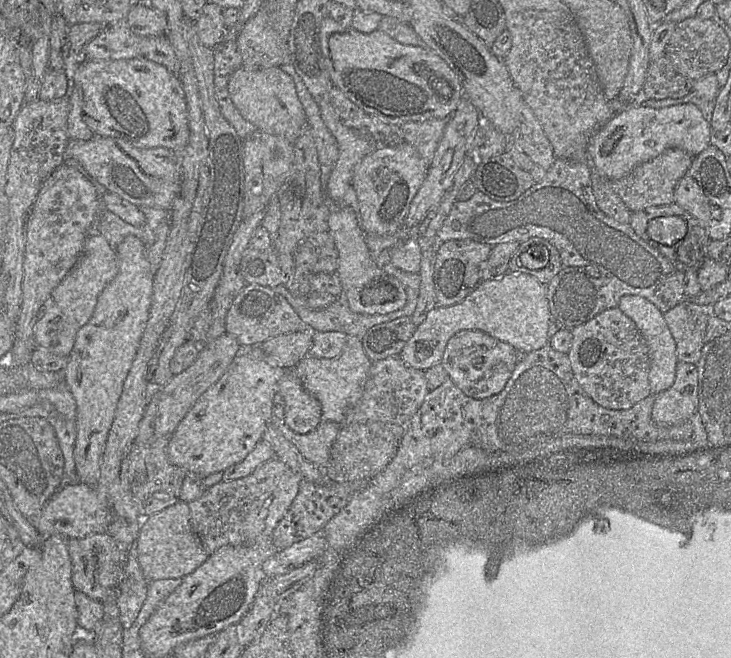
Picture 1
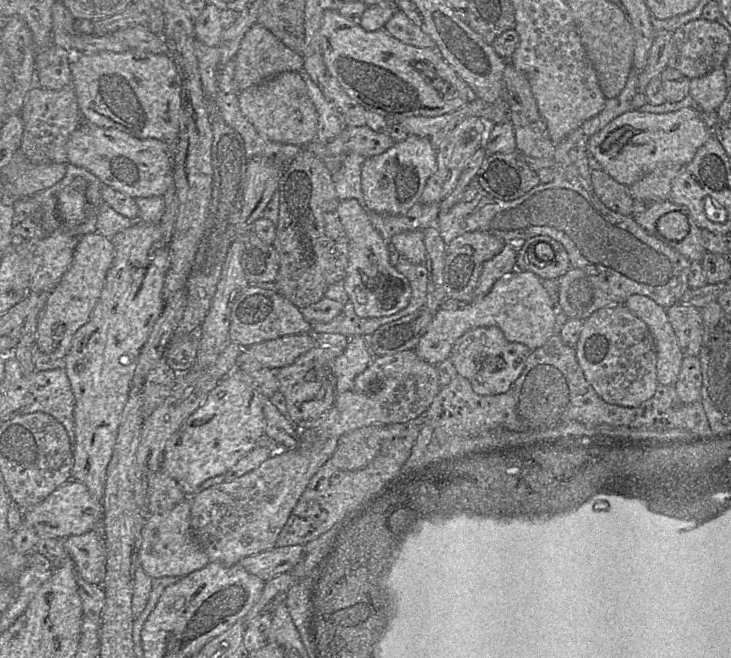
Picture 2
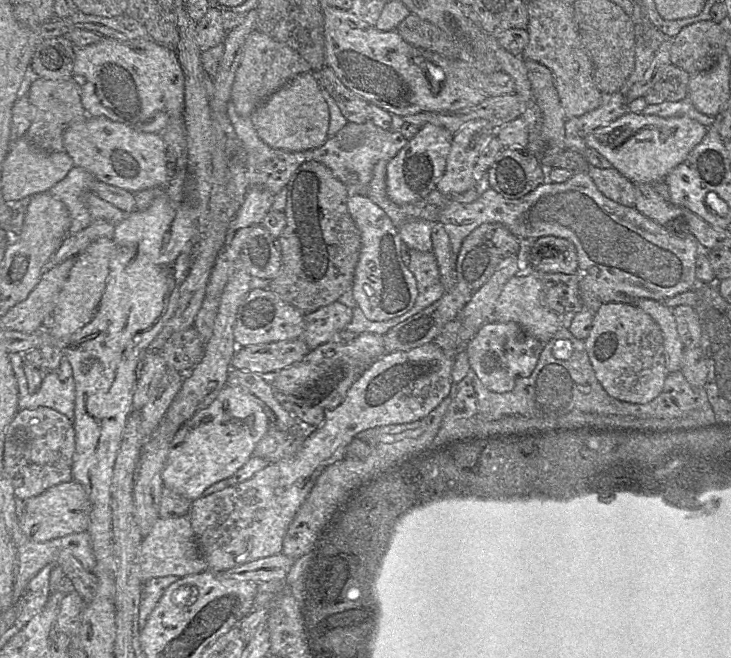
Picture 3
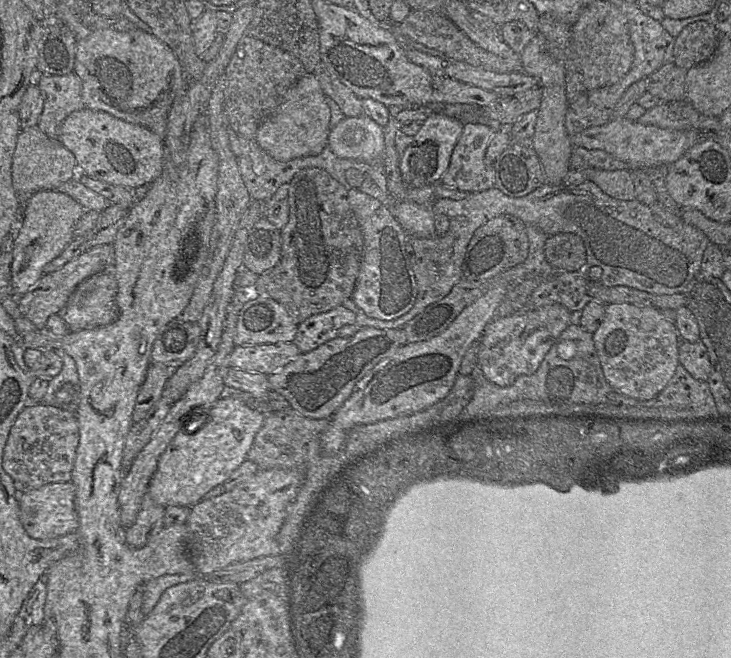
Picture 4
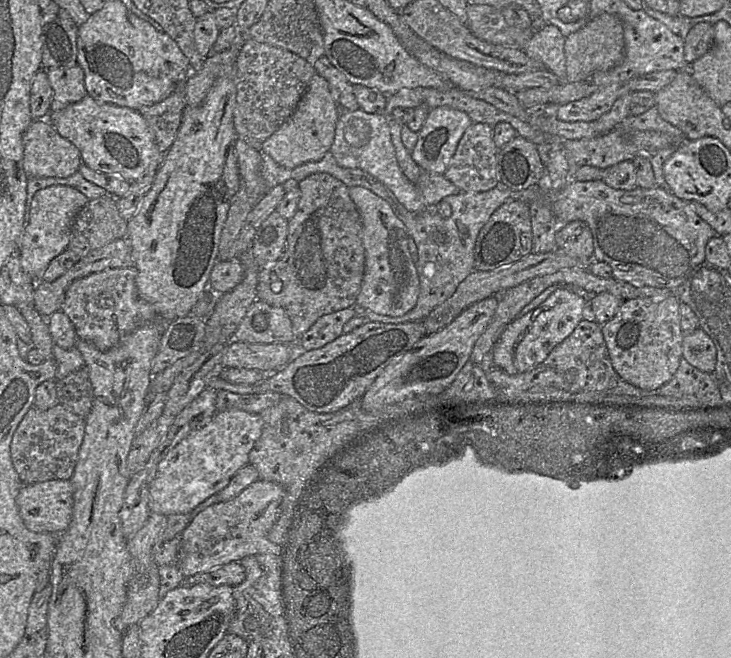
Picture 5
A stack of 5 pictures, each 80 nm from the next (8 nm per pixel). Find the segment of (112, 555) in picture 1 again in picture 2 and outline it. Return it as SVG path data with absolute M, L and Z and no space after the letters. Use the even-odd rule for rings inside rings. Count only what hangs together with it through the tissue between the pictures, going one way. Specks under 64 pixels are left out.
M102 529L62 539L74 561L76 573L85 581L102 585L106 576L107 548Z

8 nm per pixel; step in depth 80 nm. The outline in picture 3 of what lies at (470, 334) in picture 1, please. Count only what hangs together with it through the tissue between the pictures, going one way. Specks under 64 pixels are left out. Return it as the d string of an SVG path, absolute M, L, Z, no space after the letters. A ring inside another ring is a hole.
M488 322L466 343L462 350L466 353L470 369L485 388L503 393L513 389L519 378L528 377L535 369L545 343L527 335L515 322Z

